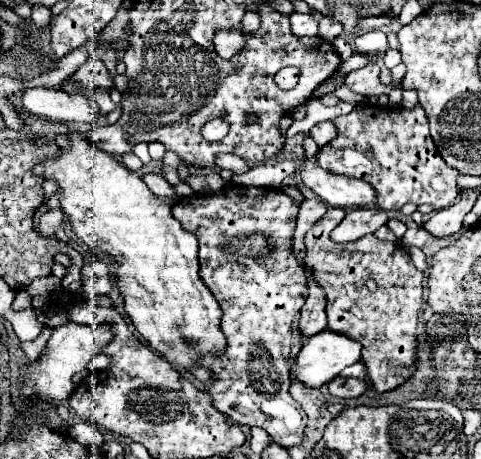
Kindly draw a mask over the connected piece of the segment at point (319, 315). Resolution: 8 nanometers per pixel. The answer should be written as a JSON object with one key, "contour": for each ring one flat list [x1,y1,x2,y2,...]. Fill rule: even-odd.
{"contour":[[310,276,308,296,300,316,300,330,306,332,306,336,312,336,314,332,322,332,322,328,326,328,326,294,316,278]]}

